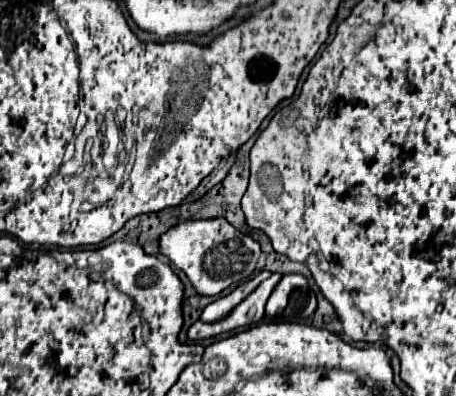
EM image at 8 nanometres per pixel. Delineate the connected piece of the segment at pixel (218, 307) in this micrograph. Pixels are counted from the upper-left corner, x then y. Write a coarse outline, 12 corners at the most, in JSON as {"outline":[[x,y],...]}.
{"outline":[[264,270],[248,284],[216,298],[204,308],[200,320],[226,318],[270,272]]}

